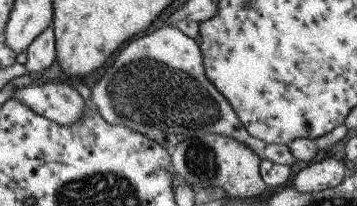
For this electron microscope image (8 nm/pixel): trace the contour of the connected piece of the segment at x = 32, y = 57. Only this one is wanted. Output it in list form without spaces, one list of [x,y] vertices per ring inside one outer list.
[[[47,26],[26,49],[26,62],[23,71],[42,72],[55,60],[55,48],[52,26]]]

